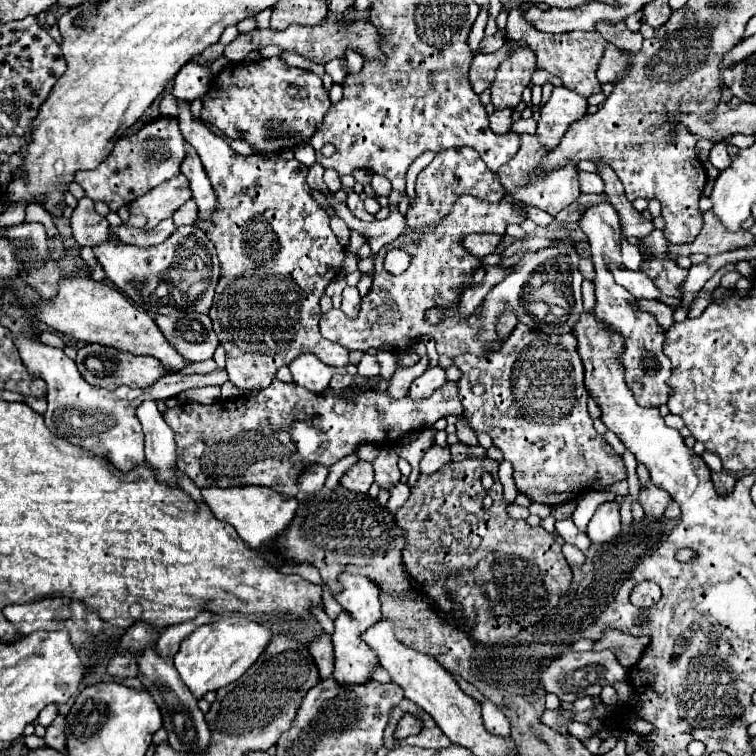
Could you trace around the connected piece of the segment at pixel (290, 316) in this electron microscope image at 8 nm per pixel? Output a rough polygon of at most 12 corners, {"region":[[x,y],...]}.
{"region":[[179,102],[217,196],[209,316],[241,394],[315,354],[347,252],[295,158],[237,154]]}

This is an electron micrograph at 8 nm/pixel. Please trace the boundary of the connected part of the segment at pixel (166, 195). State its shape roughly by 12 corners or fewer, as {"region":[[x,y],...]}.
{"region":[[167,180],[129,202],[145,229],[171,218],[191,198],[187,180]]}

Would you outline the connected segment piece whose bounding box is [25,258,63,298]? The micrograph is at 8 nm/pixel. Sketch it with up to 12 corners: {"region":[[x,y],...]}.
{"region":[[47,258],[43,268],[27,272],[25,282],[41,298],[55,296],[61,270]]}

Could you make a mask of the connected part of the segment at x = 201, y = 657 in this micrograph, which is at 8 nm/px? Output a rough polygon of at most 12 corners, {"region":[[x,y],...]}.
{"region":[[243,616],[197,628],[173,656],[197,700],[243,676],[273,632]]}

